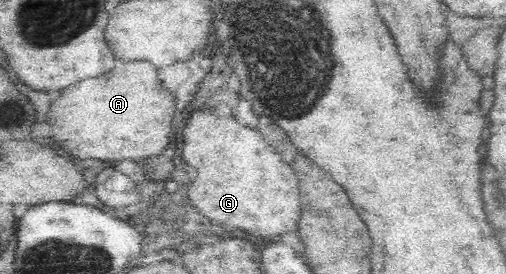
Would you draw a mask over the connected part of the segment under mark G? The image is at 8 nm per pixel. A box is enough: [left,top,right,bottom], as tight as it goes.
[181,111,301,239]

